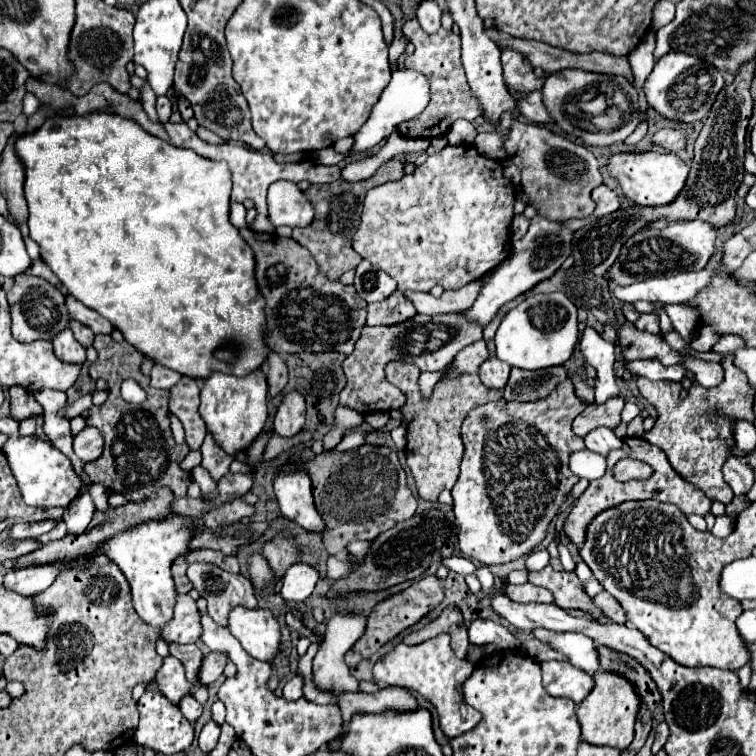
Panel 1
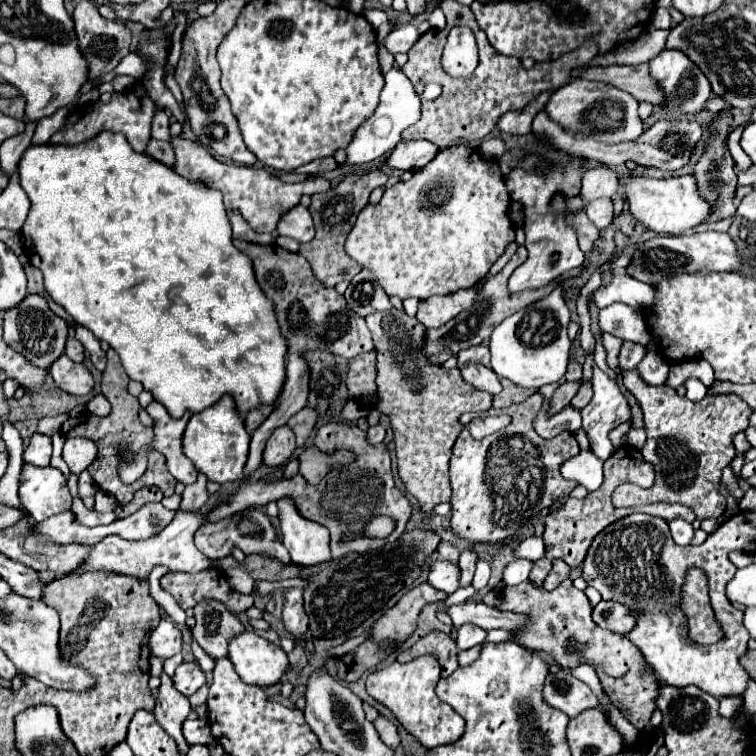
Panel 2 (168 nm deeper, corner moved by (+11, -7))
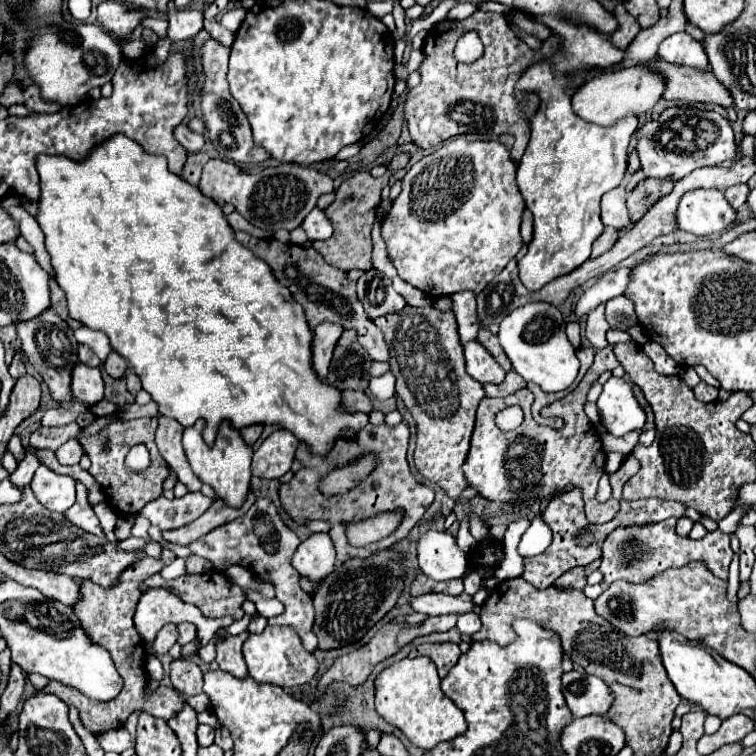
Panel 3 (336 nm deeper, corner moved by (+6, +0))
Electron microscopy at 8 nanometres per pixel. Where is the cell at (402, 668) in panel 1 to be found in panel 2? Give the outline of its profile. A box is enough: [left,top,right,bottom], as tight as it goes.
[367,657,465,749]

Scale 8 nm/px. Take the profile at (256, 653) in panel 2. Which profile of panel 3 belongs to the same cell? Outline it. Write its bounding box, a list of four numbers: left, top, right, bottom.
[242,626,318,686]

